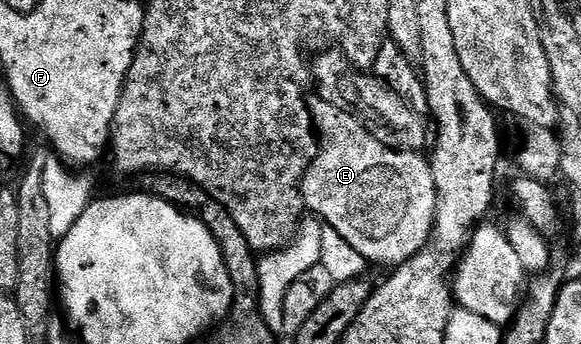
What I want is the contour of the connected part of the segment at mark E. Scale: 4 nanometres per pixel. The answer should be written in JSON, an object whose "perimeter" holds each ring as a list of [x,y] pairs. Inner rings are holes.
{"perimeter":[[[309,98],[309,111],[319,139],[315,160],[301,177],[301,200],[306,211],[318,214],[351,249],[369,262],[396,268],[411,260],[429,242],[433,221],[437,219],[437,189],[429,158],[411,150],[392,150],[379,144],[375,136],[351,112],[327,104],[327,100]]]}

